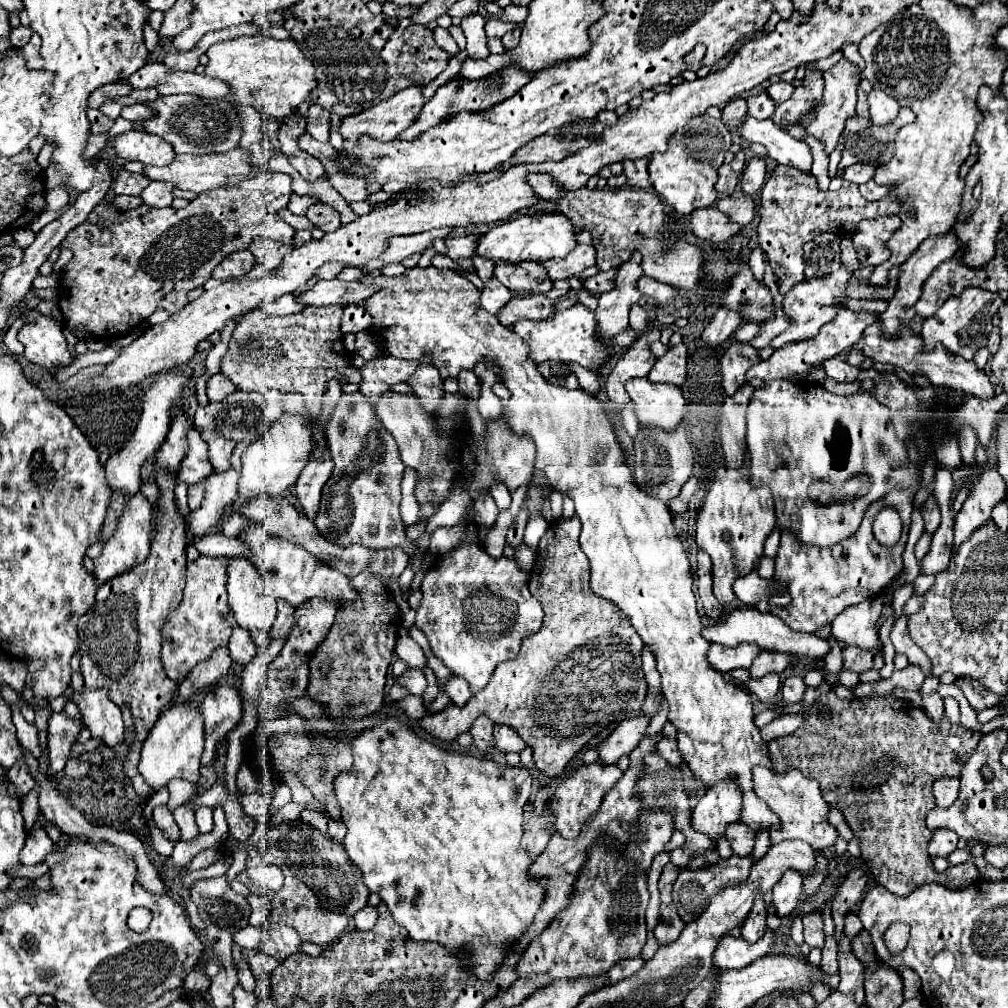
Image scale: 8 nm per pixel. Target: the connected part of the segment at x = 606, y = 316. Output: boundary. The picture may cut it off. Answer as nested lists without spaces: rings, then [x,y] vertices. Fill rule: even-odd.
[[[638,250],[632,252],[632,258],[618,268],[616,286],[612,292],[606,292],[598,298],[596,318],[598,318],[598,336],[610,340],[628,326],[628,312],[634,302],[640,300],[638,280],[644,276],[642,256]]]

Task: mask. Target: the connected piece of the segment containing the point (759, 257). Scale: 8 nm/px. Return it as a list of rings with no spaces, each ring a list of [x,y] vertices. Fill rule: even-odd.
[[[759,247],[754,249],[752,254],[750,254],[748,263],[751,267],[754,277],[758,281],[763,281],[766,266],[763,259],[763,250]]]

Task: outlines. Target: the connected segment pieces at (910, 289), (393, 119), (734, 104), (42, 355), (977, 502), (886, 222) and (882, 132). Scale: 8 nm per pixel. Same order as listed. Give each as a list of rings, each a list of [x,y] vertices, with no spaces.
[[[954,232],[944,234],[944,236],[940,236],[940,238],[928,238],[928,240],[920,246],[920,250],[916,250],[916,254],[912,254],[912,256],[908,258],[908,262],[900,266],[898,290],[896,290],[894,298],[888,302],[888,310],[880,316],[880,318],[882,318],[882,324],[884,324],[884,332],[886,332],[888,336],[894,336],[894,334],[898,332],[900,324],[908,324],[908,322],[912,320],[912,316],[916,314],[916,312],[914,312],[914,304],[916,304],[916,300],[918,300],[920,294],[922,294],[922,284],[924,284],[924,280],[930,276],[930,272],[932,272],[940,262],[950,260],[950,258],[956,254],[956,250],[958,250],[958,240],[956,240]]]
[[[410,86],[410,88],[402,90],[402,94],[394,94],[394,98],[388,98],[386,102],[380,102],[370,110],[364,110],[364,112],[352,114],[352,116],[342,116],[338,132],[342,134],[344,140],[348,140],[352,144],[356,144],[358,138],[364,136],[364,134],[374,138],[374,140],[388,142],[388,140],[394,140],[402,130],[406,130],[410,124],[414,123],[414,118],[418,118],[422,106],[424,106],[422,88],[420,86]]]
[[[738,98],[738,100],[732,100],[724,106],[722,110],[722,122],[730,128],[740,128],[742,122],[746,120],[746,100],[744,98]]]
[[[24,310],[24,316],[34,316],[36,322],[28,324],[20,330],[18,340],[24,344],[24,356],[28,362],[50,370],[50,368],[62,368],[72,364],[72,354],[68,350],[66,338],[62,336],[62,324],[52,318],[44,316],[40,312],[30,312]]]
[[[984,468],[984,472],[974,480],[974,488],[970,490],[960,514],[954,520],[954,542],[956,542],[956,546],[960,546],[964,540],[968,540],[974,530],[978,530],[980,526],[984,526],[990,520],[992,508],[1004,498],[1004,494],[1006,494],[1006,482],[996,472],[996,468]]]
[[[882,216],[874,220],[858,222],[852,238],[858,260],[862,266],[878,266],[888,260],[884,242],[900,228],[898,216]]]
[[[868,126],[856,134],[844,134],[840,138],[844,150],[842,160],[838,164],[838,174],[842,176],[844,170],[856,162],[880,166],[888,160],[888,144],[892,144],[896,134],[896,126]]]

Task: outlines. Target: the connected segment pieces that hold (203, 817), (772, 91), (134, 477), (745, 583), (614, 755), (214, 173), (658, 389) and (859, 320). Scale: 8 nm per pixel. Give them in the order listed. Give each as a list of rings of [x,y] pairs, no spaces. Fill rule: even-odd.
[[[200,806],[200,808],[196,810],[196,822],[198,822],[200,834],[212,832],[212,808],[208,808],[208,806]]]
[[[776,82],[776,84],[772,84],[766,92],[768,92],[768,96],[774,100],[774,104],[782,104],[784,100],[788,100],[788,98],[792,96],[794,86],[788,84],[788,82]]]
[[[172,370],[172,372],[160,374],[158,380],[150,386],[150,390],[146,392],[146,398],[144,398],[142,418],[138,422],[134,436],[116,456],[110,456],[106,466],[104,466],[106,482],[108,482],[112,492],[120,492],[120,494],[128,494],[128,496],[134,496],[138,492],[138,488],[140,488],[140,466],[144,464],[144,460],[148,456],[154,456],[156,450],[160,448],[160,444],[164,442],[168,428],[170,428],[170,408],[174,404],[180,404],[184,384],[188,384],[188,378],[184,374],[176,374]]]
[[[752,570],[746,576],[738,578],[738,582],[734,582],[734,596],[744,604],[754,606],[760,600],[768,600],[770,584],[774,584],[774,580],[764,580],[756,574],[756,570]]]
[[[640,716],[640,718],[628,718],[618,724],[618,728],[598,746],[598,758],[604,762],[604,766],[616,764],[620,756],[630,754],[638,742],[644,738],[644,732],[648,728],[650,718]]]
[[[234,148],[226,154],[208,154],[208,156],[184,154],[184,156],[180,156],[180,160],[176,158],[170,166],[164,166],[164,168],[146,166],[146,176],[150,180],[174,182],[180,190],[192,190],[194,194],[200,194],[200,192],[224,186],[230,180],[230,176],[248,176],[248,174],[252,174],[254,168],[250,166],[248,160],[250,160],[250,152],[246,152],[242,148]]]
[[[632,378],[626,382],[626,392],[634,402],[642,426],[672,432],[682,422],[686,400],[678,386],[652,384],[648,378]]]
[[[840,310],[836,314],[836,318],[828,324],[822,326],[820,334],[816,338],[810,338],[806,342],[794,342],[794,346],[782,346],[778,348],[768,360],[758,362],[758,366],[752,366],[746,374],[746,378],[762,378],[762,380],[770,380],[770,378],[790,378],[790,376],[798,376],[798,374],[808,374],[814,366],[822,364],[828,358],[838,356],[842,350],[850,350],[854,342],[858,342],[858,338],[862,336],[862,332],[866,330],[866,326],[870,326],[870,322],[874,322],[874,314],[870,312],[854,312],[854,310]]]

